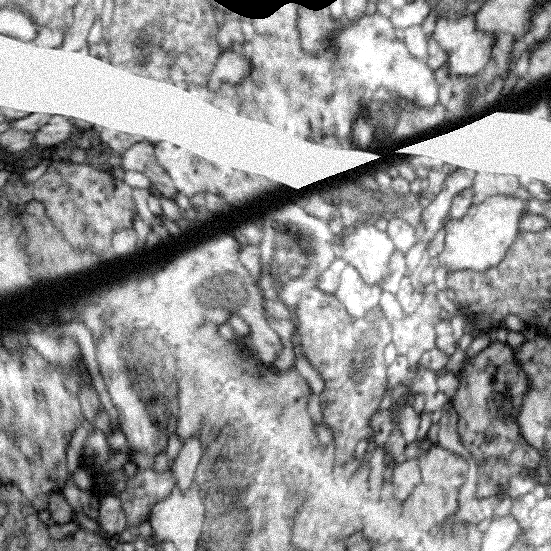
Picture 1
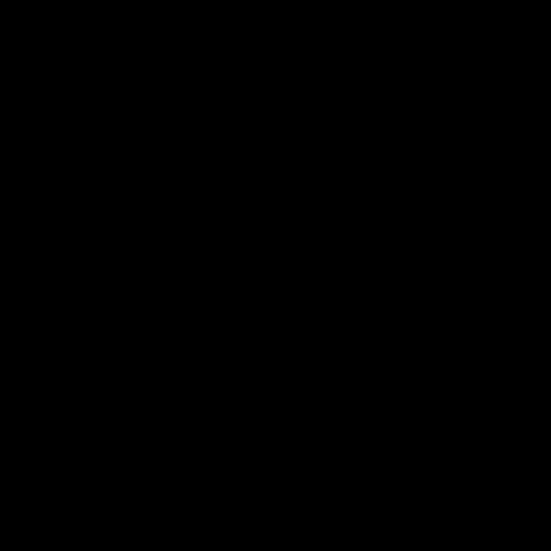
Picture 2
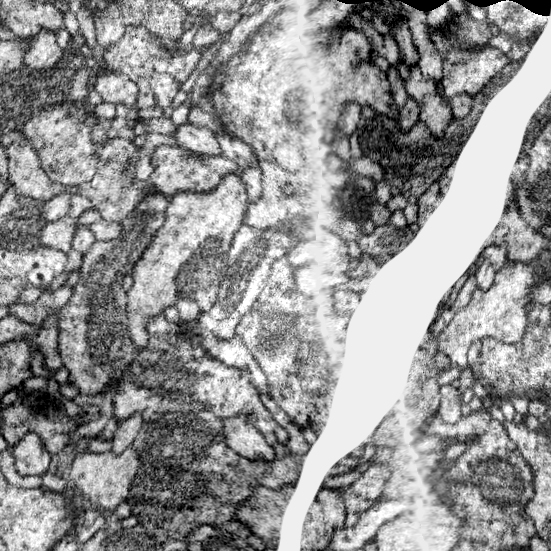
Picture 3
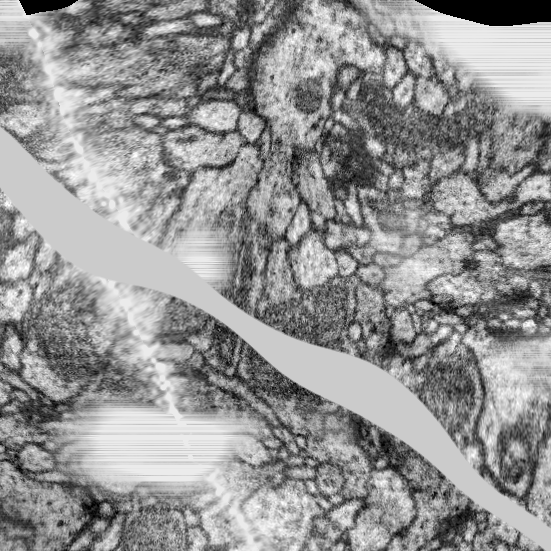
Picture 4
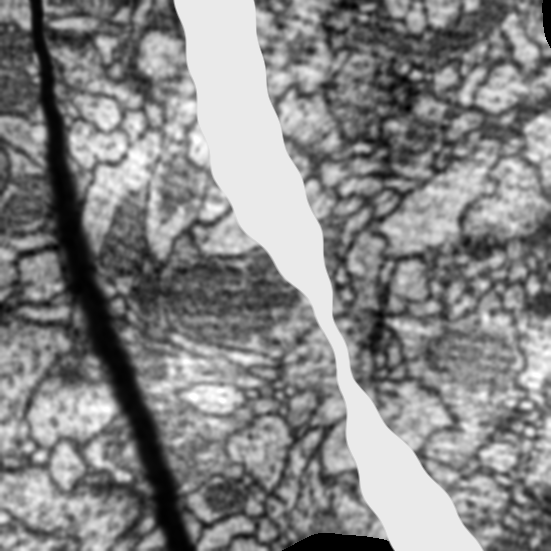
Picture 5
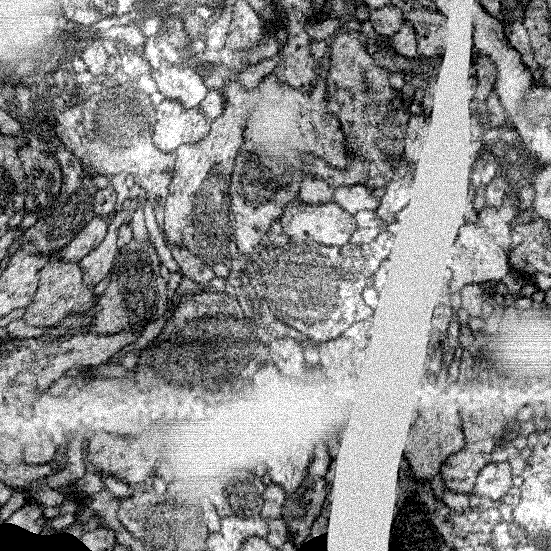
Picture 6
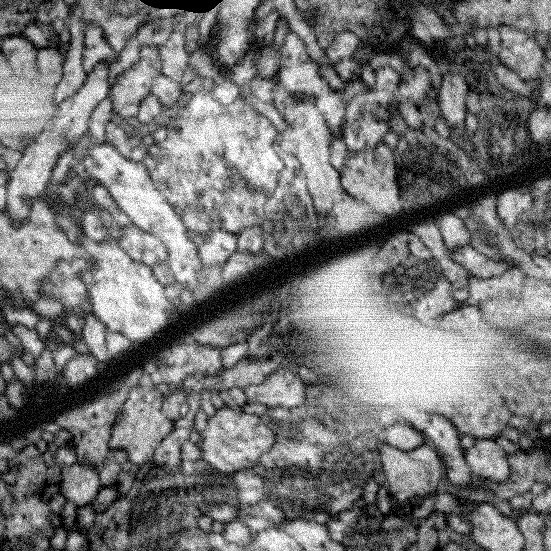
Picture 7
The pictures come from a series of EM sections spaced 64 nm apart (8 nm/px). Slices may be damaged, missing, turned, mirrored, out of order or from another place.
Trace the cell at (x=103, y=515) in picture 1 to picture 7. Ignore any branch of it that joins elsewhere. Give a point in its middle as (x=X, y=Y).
(x=487, y=460)

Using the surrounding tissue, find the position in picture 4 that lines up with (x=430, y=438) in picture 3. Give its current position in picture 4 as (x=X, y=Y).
(x=393, y=361)

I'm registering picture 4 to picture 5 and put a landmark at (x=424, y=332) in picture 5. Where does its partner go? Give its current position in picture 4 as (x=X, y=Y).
(x=411, y=373)

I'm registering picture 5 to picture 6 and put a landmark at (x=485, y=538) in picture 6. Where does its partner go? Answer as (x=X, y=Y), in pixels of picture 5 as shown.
(x=490, y=509)

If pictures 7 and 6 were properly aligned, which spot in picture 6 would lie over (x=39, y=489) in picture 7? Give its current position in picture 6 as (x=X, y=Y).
(x=530, y=481)

